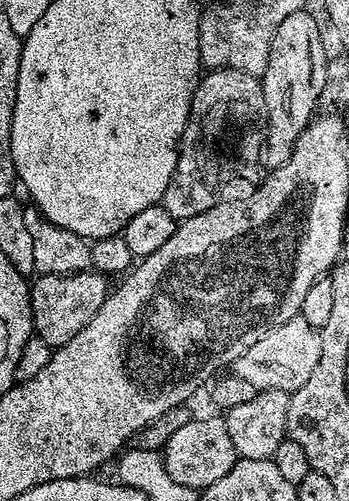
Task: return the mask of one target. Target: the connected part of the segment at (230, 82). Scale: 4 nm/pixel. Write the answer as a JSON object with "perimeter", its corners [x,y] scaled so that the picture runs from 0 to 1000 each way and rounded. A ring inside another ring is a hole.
{"perimeter":[[[670,136],[596,140],[562,168],[539,246],[516,273],[499,351],[464,397],[476,423],[510,439],[567,431],[619,411],[639,389],[630,385],[662,363],[702,355],[731,365],[751,347],[765,248],[756,166],[736,150],[682,144]]]}

